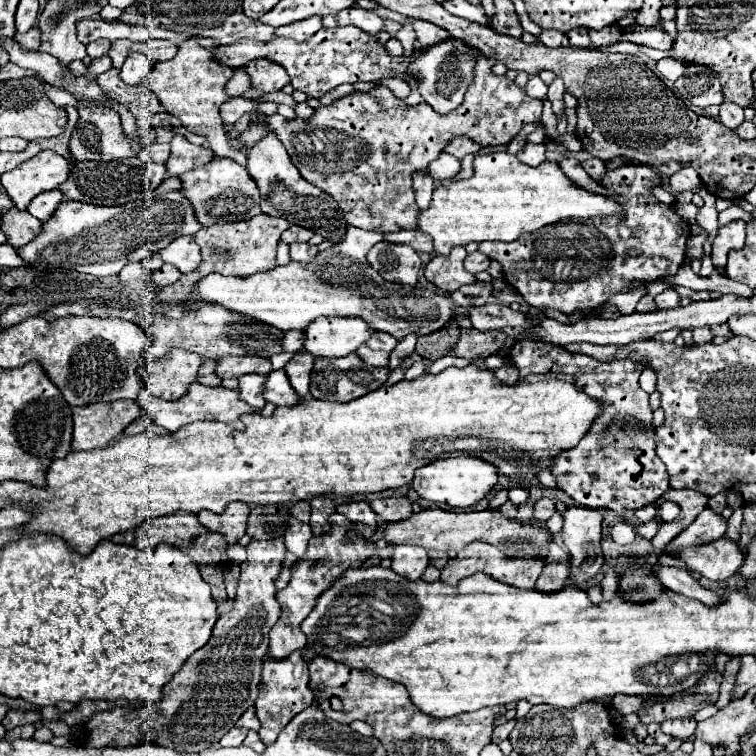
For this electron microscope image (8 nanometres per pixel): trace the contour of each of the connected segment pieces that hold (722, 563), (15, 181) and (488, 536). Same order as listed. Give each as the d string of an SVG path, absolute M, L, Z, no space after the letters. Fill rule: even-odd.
M721 537L705 545L683 547L675 551L675 555L685 561L689 569L699 571L705 579L711 581L729 579L743 565L745 559L739 545L729 537Z
M41 151L19 167L1 175L1 185L19 211L25 211L31 199L43 191L57 189L69 175L69 163L53 151Z
M423 509L419 513L411 513L409 519L385 523L383 539L391 545L407 543L407 545L419 545L419 547L437 549L437 551L445 551L447 547L453 547L455 551L459 551L471 541L487 541L491 545L497 545L505 555L513 555L513 557L541 555L541 557L547 557L547 543L551 541L551 535L537 529L535 525L521 525L515 519L511 521L511 519L503 517L499 511Z

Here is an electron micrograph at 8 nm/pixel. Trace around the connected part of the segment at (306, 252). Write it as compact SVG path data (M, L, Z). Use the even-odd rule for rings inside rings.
M293 243L293 245L289 245L289 249L291 249L291 259L299 261L299 263L313 261L315 253L319 251L317 245L311 245L311 243Z

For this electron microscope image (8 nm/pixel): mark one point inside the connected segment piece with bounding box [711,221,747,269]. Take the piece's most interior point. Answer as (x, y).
(732, 236)

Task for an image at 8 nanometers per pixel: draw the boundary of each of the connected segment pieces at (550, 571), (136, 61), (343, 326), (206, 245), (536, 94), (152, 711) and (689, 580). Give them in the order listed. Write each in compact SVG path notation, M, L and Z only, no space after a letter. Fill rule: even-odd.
M569 559L565 561L549 561L543 567L543 573L537 579L539 591L557 591L557 587L565 587L569 575Z
M141 51L129 53L121 67L121 79L129 85L137 85L147 77L151 67L153 67L153 61L145 53L141 53Z
M319 317L305 329L305 349L315 357L345 357L371 335L361 317Z
M265 213L255 215L247 221L237 221L237 223L217 223L211 227L203 227L195 233L195 241L201 247L203 263L195 271L195 275L189 279L187 275L181 275L179 281L175 281L169 287L161 289L161 295L165 299L181 299L193 283L207 273L221 273L221 275L253 275L257 271L267 271L269 267L275 267L275 251L277 251L277 241L281 233L289 229L289 221L283 217L269 217Z
M529 75L529 81L525 85L525 91L533 97L533 99L545 99L547 97L547 85L539 79L539 75Z
M282 537L251 540L245 549L247 559L239 565L241 577L237 595L249 597L235 601L233 609L219 617L209 643L195 651L185 661L185 667L181 667L181 671L177 671L177 675L173 675L173 679L163 687L165 697L161 701L143 705L137 717L133 707L113 707L95 713L83 725L83 745L133 747L153 741L173 751L201 753L211 743L221 741L221 737L237 723L237 719L255 703L259 695L263 657L269 645L269 631L281 617L281 607L275 597L275 579L287 549Z
M659 565L657 571L655 571L657 579L671 591L675 593L681 593L685 597L691 597L691 599L697 599L705 605L717 605L719 603L719 597L717 593L705 589L699 585L699 581L695 581L687 569L677 569L677 567L665 567L665 565Z

